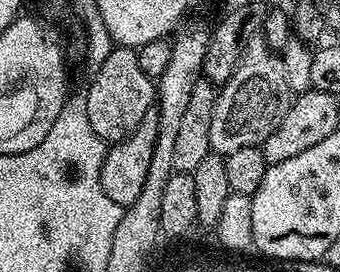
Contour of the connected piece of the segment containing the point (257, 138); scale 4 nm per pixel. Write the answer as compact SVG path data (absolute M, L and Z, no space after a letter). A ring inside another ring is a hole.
M263 40L250 41L241 51L235 72L217 90L215 108L211 112L210 151L222 156L248 146L260 147L283 124L291 95L278 51Z

